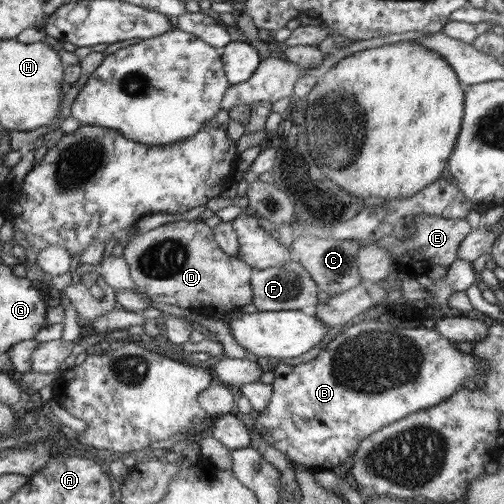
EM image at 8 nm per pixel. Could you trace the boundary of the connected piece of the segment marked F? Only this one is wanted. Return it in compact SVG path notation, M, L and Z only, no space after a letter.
M296 257L283 265L253 271L253 303L259 311L302 311L313 314L316 312L319 286L310 273L298 264Z

